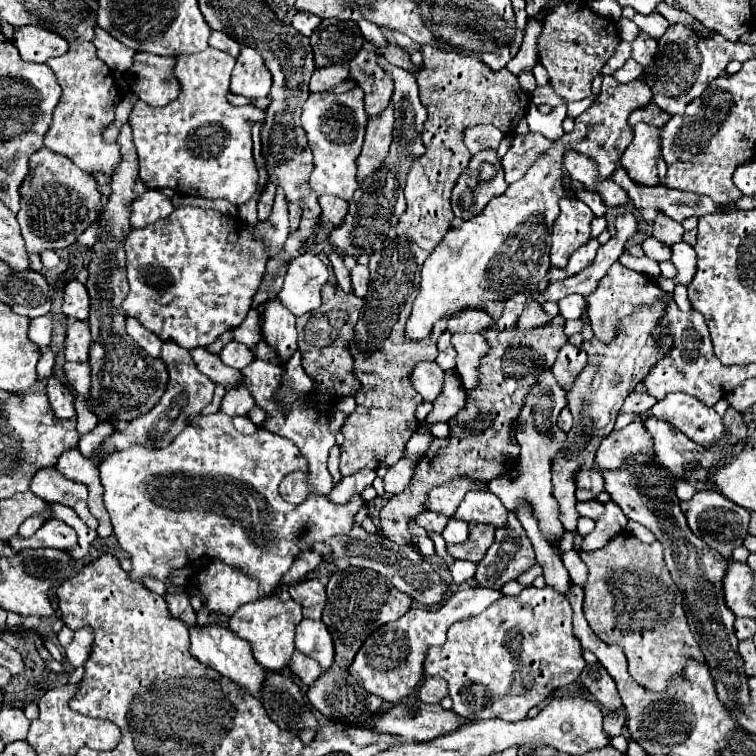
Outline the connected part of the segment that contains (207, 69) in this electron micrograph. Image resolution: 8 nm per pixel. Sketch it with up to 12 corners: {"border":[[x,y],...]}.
{"border":[[180,55],[166,107],[128,123],[140,179],[204,199],[258,191],[258,107],[228,103],[236,59]]}

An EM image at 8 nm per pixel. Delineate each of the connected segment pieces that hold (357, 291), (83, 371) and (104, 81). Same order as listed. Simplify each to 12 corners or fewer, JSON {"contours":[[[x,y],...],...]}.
{"contours":[[[368,265],[352,269],[354,295],[364,297],[370,283]],[[66,363],[66,379],[78,397],[90,393],[90,365]],[[90,41],[48,61],[62,99],[44,145],[114,175],[120,89]]]}

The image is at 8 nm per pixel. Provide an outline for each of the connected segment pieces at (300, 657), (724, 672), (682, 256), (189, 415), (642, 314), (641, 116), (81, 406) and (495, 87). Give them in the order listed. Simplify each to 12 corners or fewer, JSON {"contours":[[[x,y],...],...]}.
{"contours":[[[304,653],[292,655],[288,667],[306,685],[322,675],[322,667]],[[634,455],[604,471],[626,517],[666,545],[688,625],[730,713],[750,705],[726,559],[690,531],[676,477]],[[680,241],[672,245],[676,277],[659,280],[663,291],[688,285],[696,271],[694,247]],[[166,341],[170,373],[152,411],[100,449],[168,445],[212,401],[214,383],[188,349]],[[660,303],[622,321],[568,393],[574,427],[552,461],[560,521],[580,517],[574,475],[592,469],[624,399],[672,347]],[[654,101],[648,107],[636,109],[628,117],[632,125],[646,121],[664,125],[670,115]],[[75,400],[81,438],[97,424],[87,400]],[[430,45],[416,75],[426,153],[398,237],[426,251],[452,227],[466,127],[514,133],[530,95],[508,69]]]}

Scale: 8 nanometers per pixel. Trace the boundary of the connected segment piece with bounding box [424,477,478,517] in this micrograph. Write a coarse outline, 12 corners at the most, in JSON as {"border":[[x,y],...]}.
{"border":[[454,479],[428,493],[424,507],[450,517],[476,481]]}

